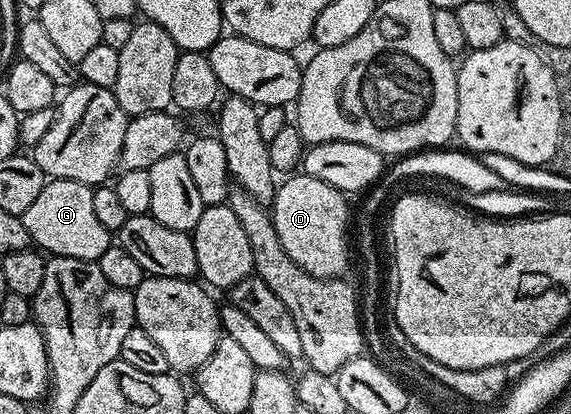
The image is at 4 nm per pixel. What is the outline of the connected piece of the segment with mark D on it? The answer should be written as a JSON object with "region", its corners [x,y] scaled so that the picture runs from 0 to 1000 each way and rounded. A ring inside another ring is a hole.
{"region":[[[529,415],[497,430],[487,442],[471,505],[499,609],[527,650],[557,671],[606,664],[609,471]]]}

